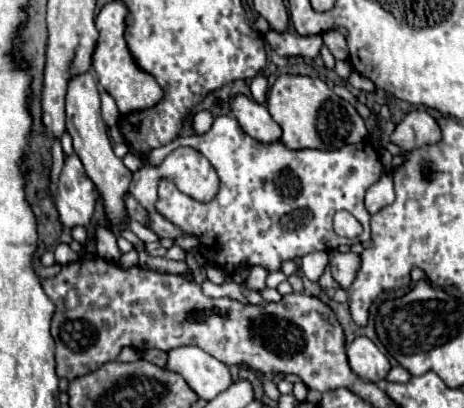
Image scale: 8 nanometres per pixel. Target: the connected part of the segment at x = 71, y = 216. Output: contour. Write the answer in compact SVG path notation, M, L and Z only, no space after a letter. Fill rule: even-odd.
M76 153L66 157L64 169L60 173L56 209L64 227L88 225L94 213L94 183L88 179L84 165Z

